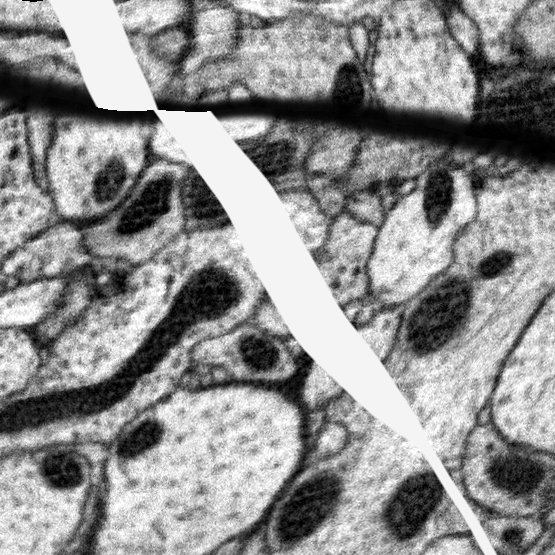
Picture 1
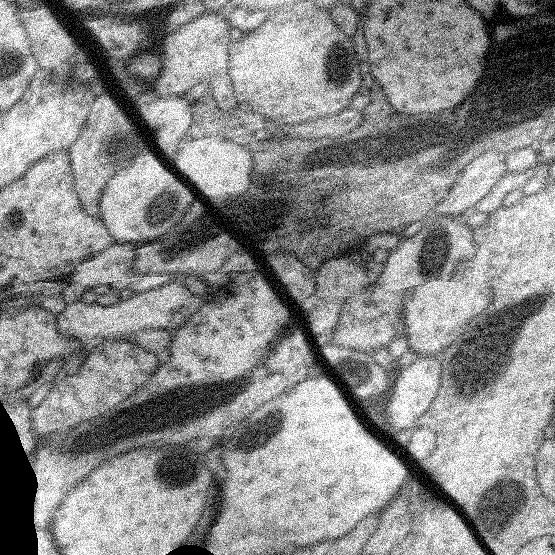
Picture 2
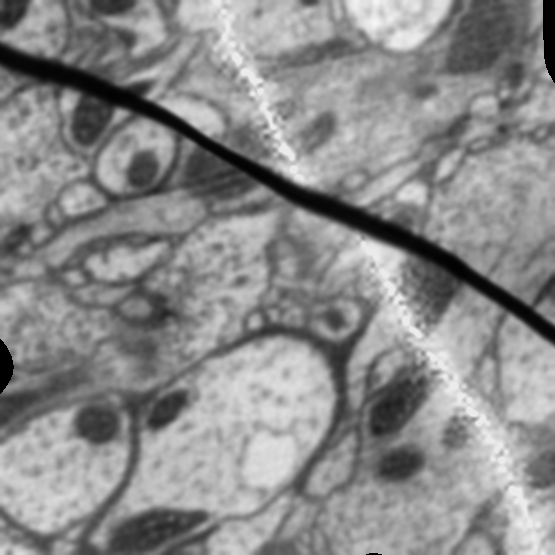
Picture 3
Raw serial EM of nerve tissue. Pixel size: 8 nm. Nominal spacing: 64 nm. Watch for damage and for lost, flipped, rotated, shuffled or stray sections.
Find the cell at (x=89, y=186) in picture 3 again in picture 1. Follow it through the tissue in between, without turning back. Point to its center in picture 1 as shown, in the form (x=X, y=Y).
(x=59, y=252)

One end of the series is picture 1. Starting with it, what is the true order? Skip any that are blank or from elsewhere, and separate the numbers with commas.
1, 2, 3

